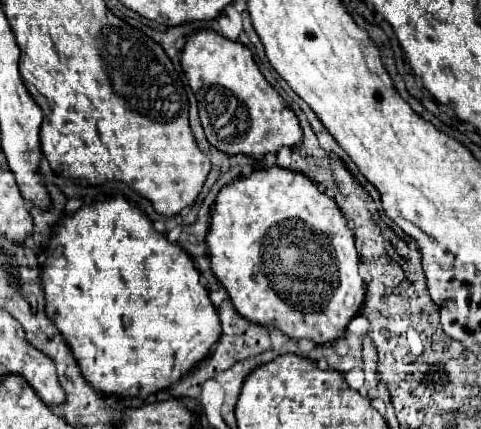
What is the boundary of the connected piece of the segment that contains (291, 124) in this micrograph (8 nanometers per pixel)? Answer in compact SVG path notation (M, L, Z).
M200 30L188 38L182 50L182 70L198 100L206 138L220 152L248 154L260 160L266 154L278 154L282 146L294 148L302 142L296 114L262 76L244 44L232 42L214 30Z

